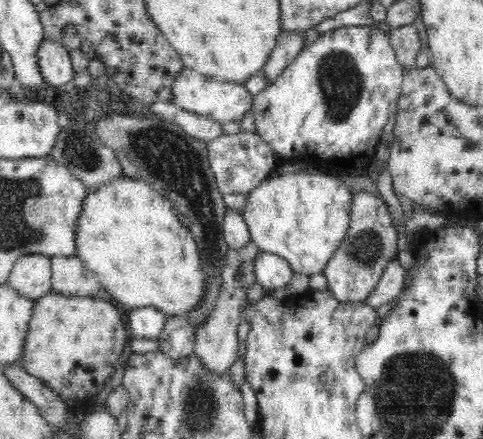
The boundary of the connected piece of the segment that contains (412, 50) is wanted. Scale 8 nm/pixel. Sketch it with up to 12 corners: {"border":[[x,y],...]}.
{"border":[[412,24],[388,34],[397,62],[414,68],[420,37]]}

